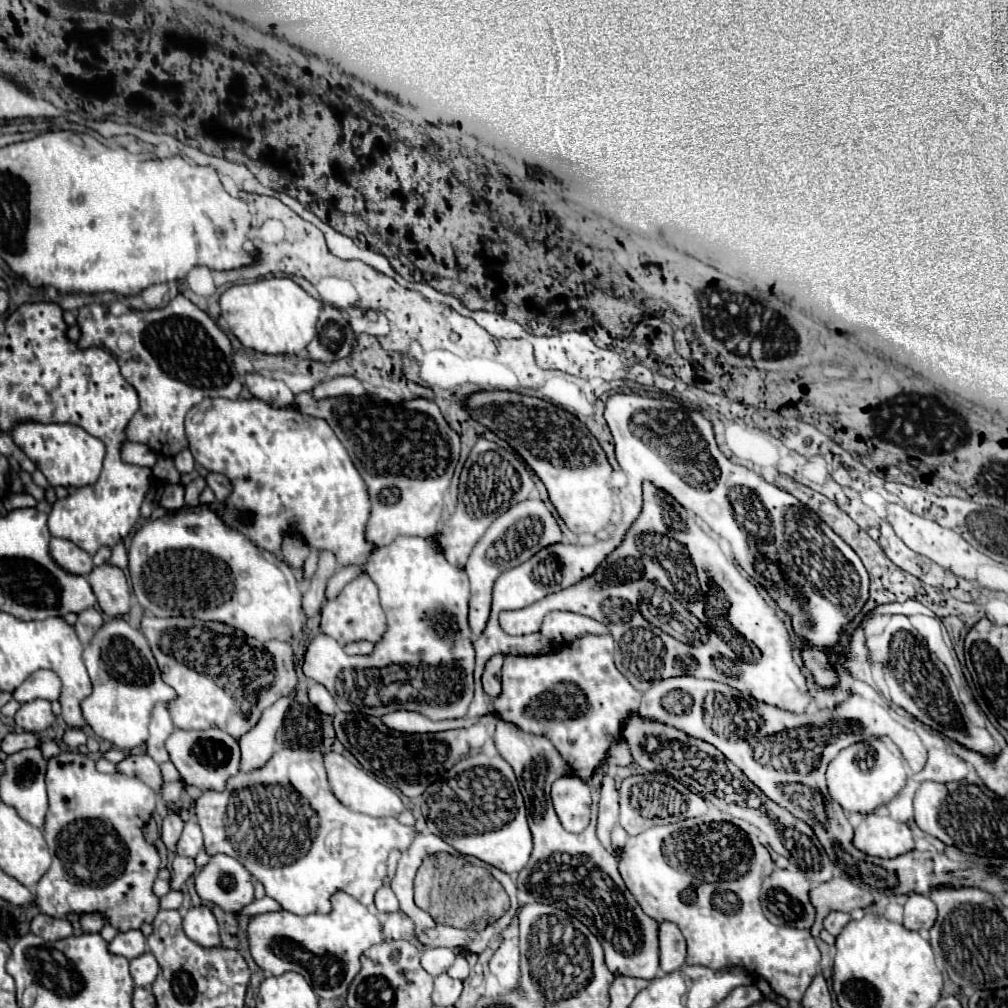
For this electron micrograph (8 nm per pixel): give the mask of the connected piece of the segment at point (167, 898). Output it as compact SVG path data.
M171 890L169 894L165 894L161 898L161 908L171 908L171 910L179 910L183 904L183 892L181 890Z

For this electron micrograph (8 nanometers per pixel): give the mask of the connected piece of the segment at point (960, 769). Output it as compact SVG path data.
M931 750L927 766L913 778L919 782L935 780L935 782L947 784L947 782L963 780L969 774L969 770L971 770L971 766L965 760L961 760L959 756L955 756L947 750Z

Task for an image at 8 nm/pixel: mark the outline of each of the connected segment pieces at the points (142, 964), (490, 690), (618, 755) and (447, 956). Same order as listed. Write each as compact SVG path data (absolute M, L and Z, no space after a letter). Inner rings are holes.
M145 952L131 960L131 976L137 986L149 988L157 978L157 972L159 972L159 964L151 952Z
M495 654L493 658L489 658L489 662L485 664L485 672L483 672L483 690L489 696L497 696L501 692L501 666L503 666L505 656L503 654Z
M625 738L613 742L613 746L609 748L609 754L607 754L607 764L615 764L615 766L629 766L633 762L633 756L631 756L631 750L629 750L629 744L625 742Z
M427 948L421 958L421 966L431 976L439 976L439 974L447 972L453 962L455 962L455 954L449 948Z

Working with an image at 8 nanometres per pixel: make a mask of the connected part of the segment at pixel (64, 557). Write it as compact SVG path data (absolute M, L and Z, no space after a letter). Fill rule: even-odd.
M53 538L49 544L49 550L53 560L57 560L57 564L61 564L61 568L65 568L67 572L77 572L81 576L87 576L93 568L91 556L79 546L75 546L71 540Z

